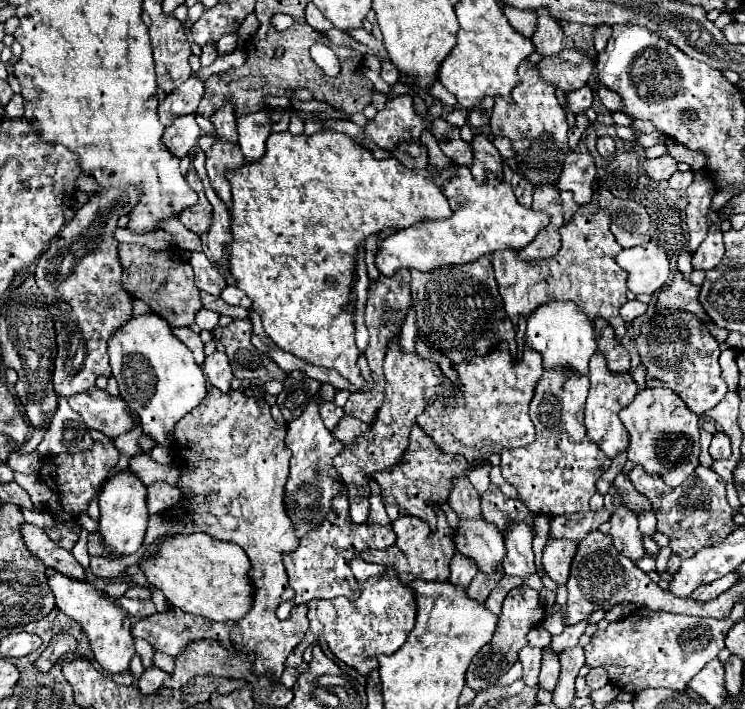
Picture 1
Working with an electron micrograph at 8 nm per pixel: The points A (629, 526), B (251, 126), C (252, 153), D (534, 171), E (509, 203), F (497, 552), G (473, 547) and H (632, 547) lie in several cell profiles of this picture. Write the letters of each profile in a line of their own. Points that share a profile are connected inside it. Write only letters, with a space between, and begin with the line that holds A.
A H
B C
D
E
F G

